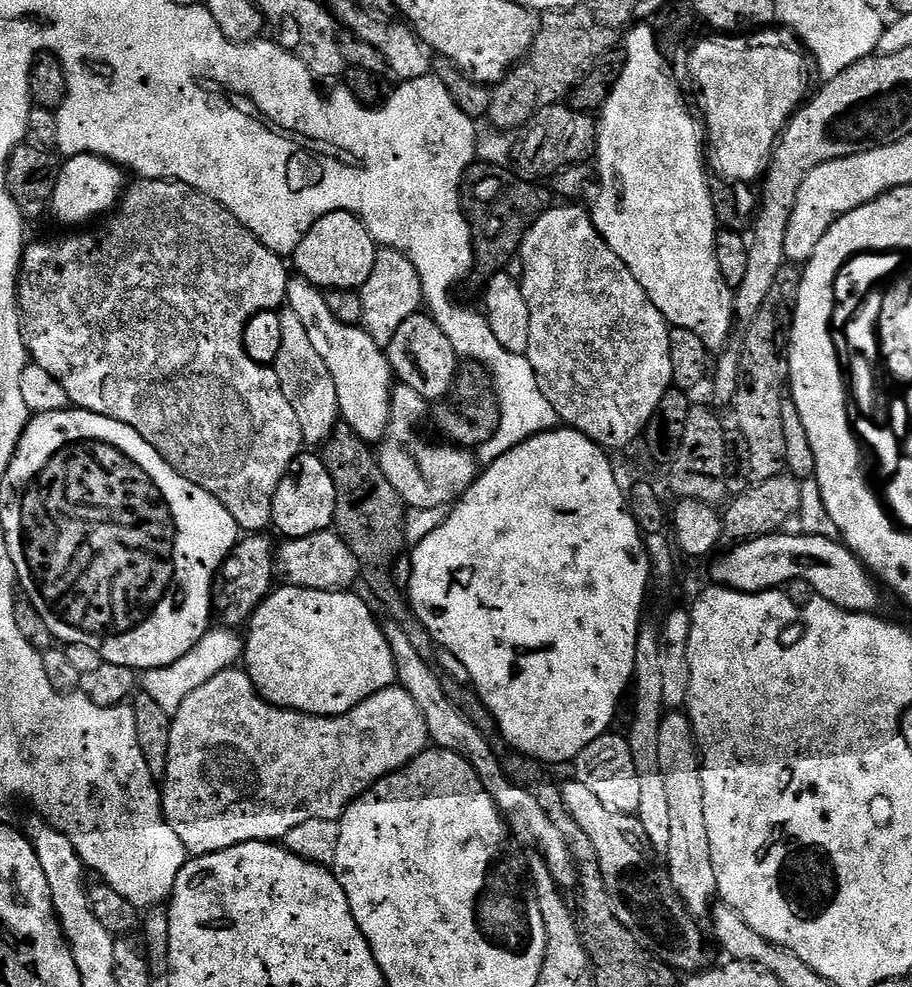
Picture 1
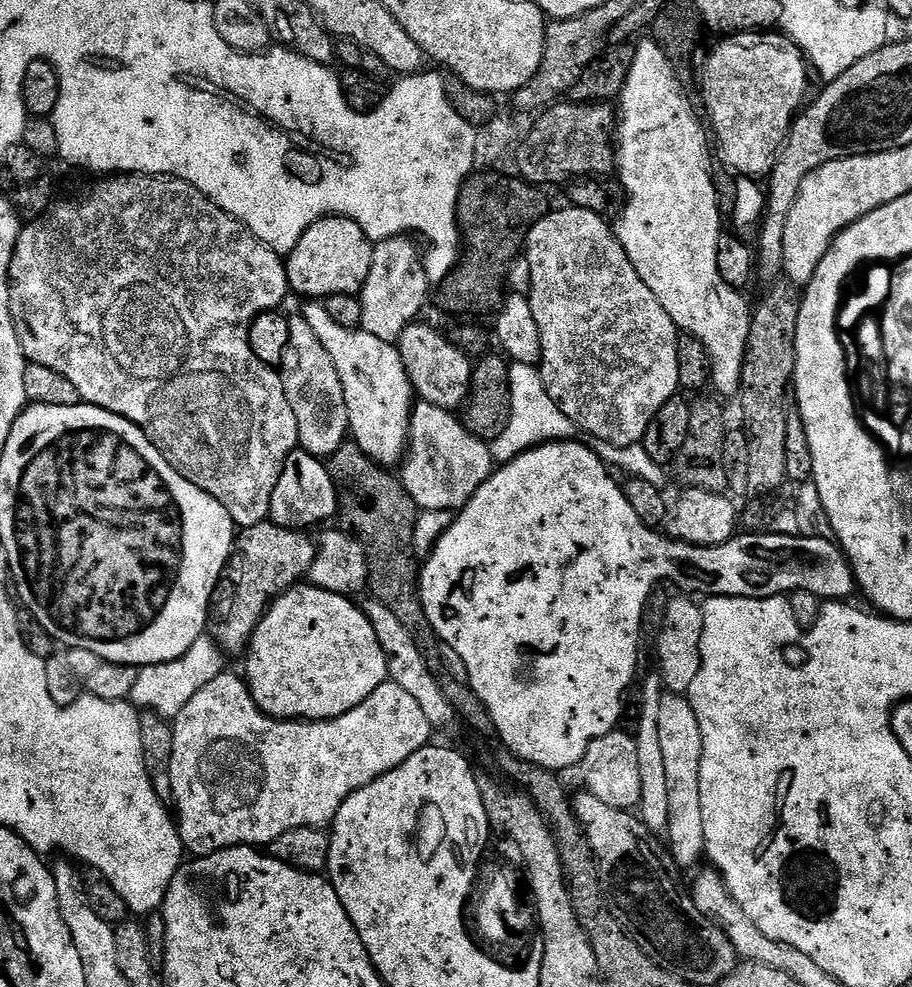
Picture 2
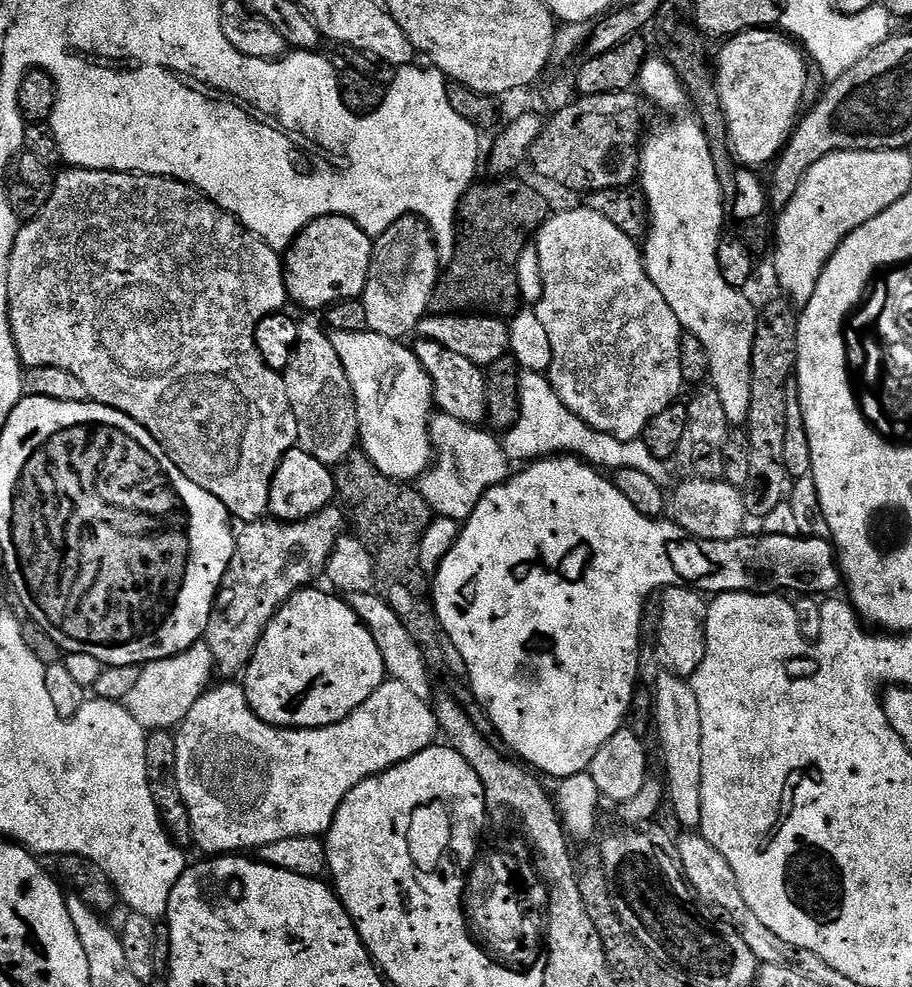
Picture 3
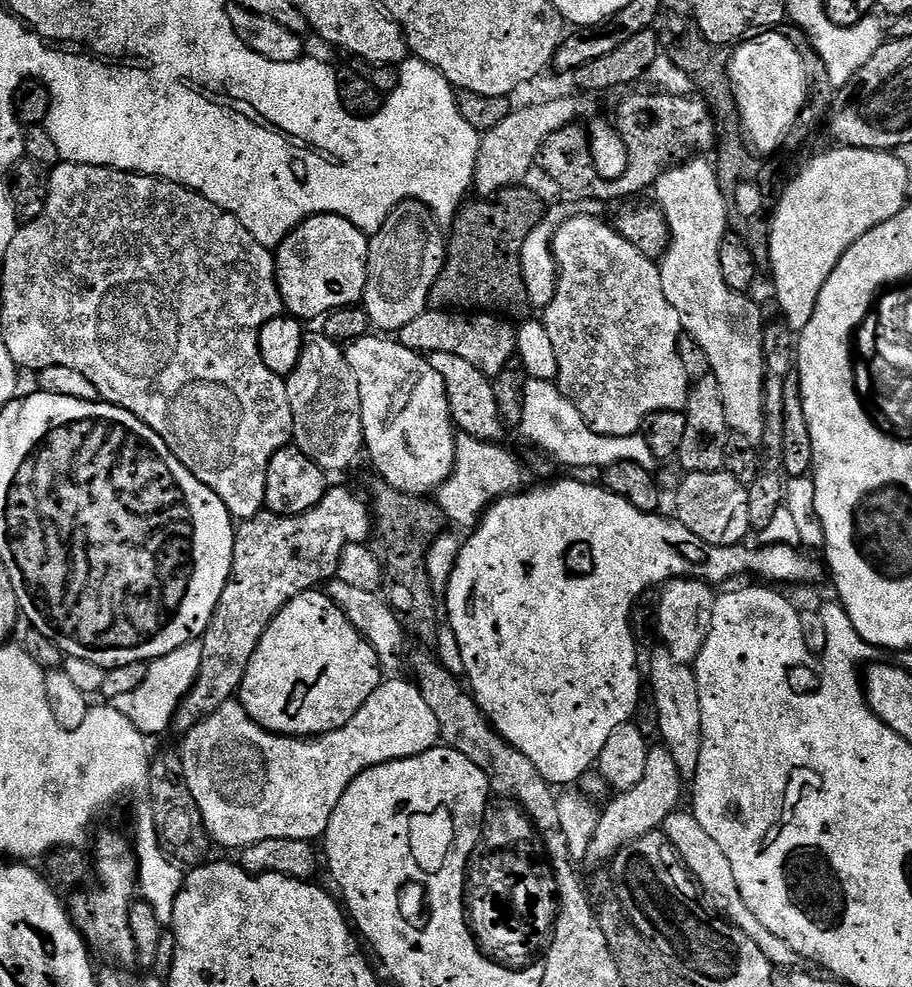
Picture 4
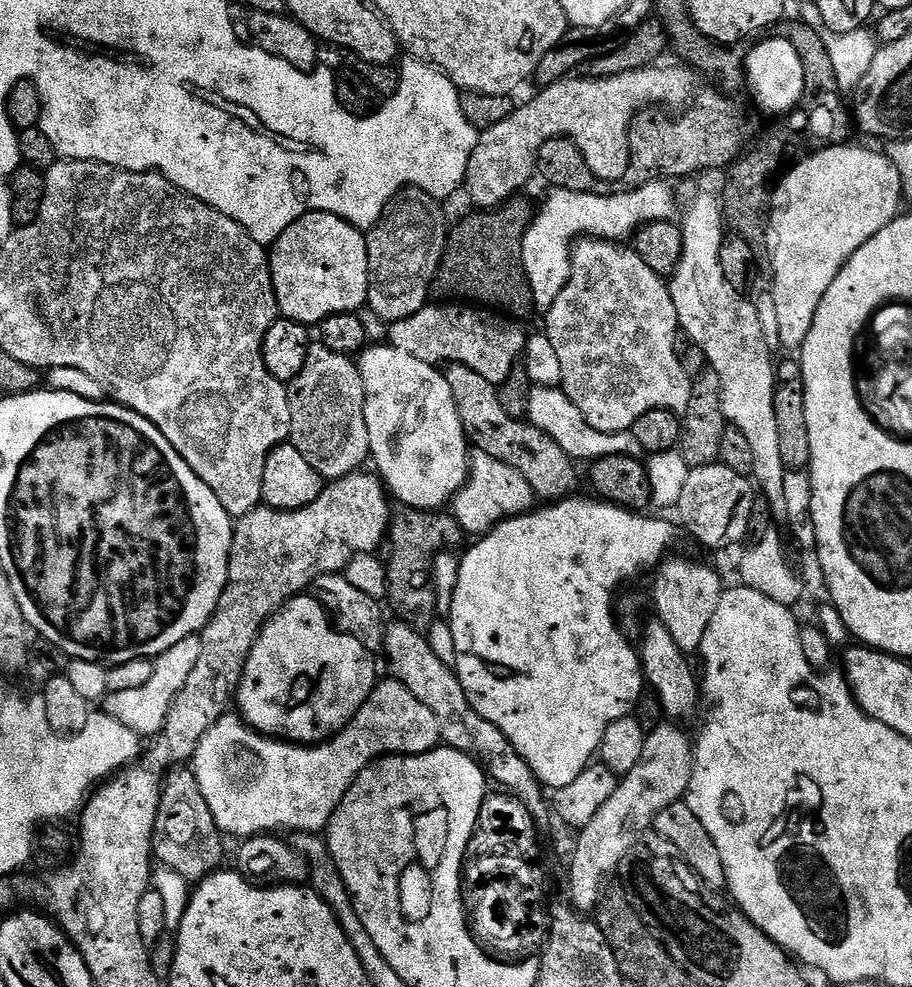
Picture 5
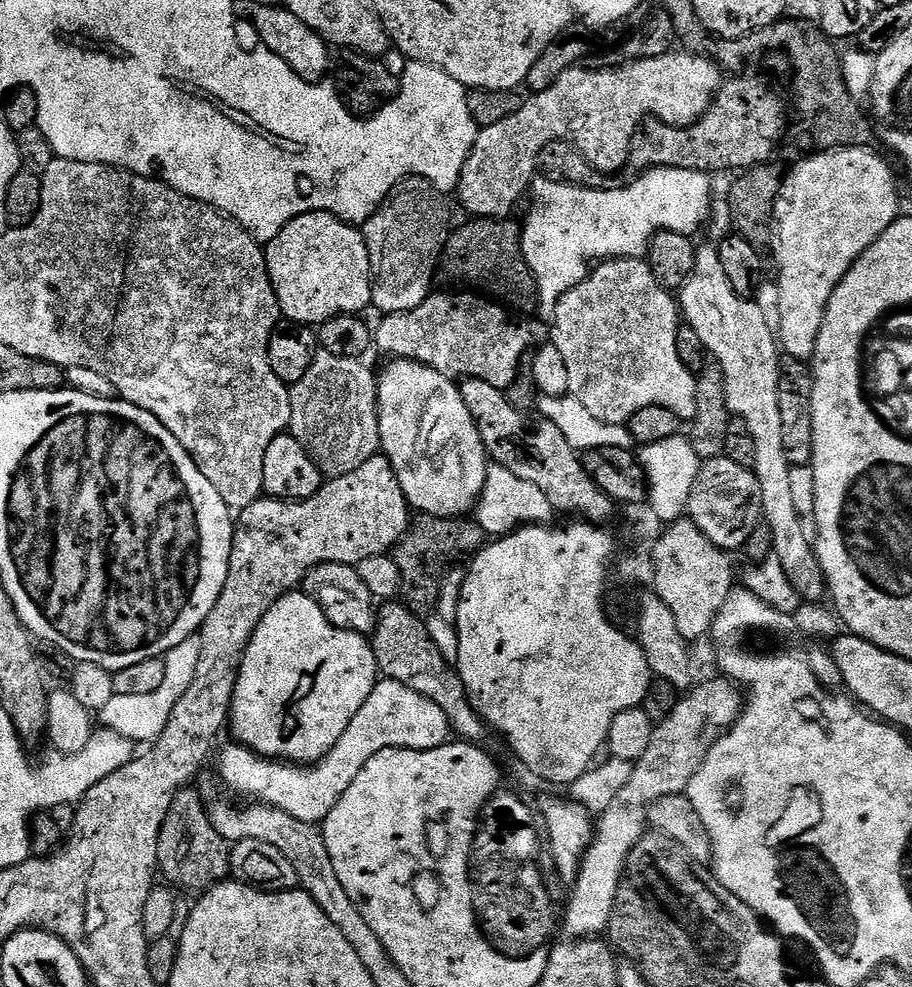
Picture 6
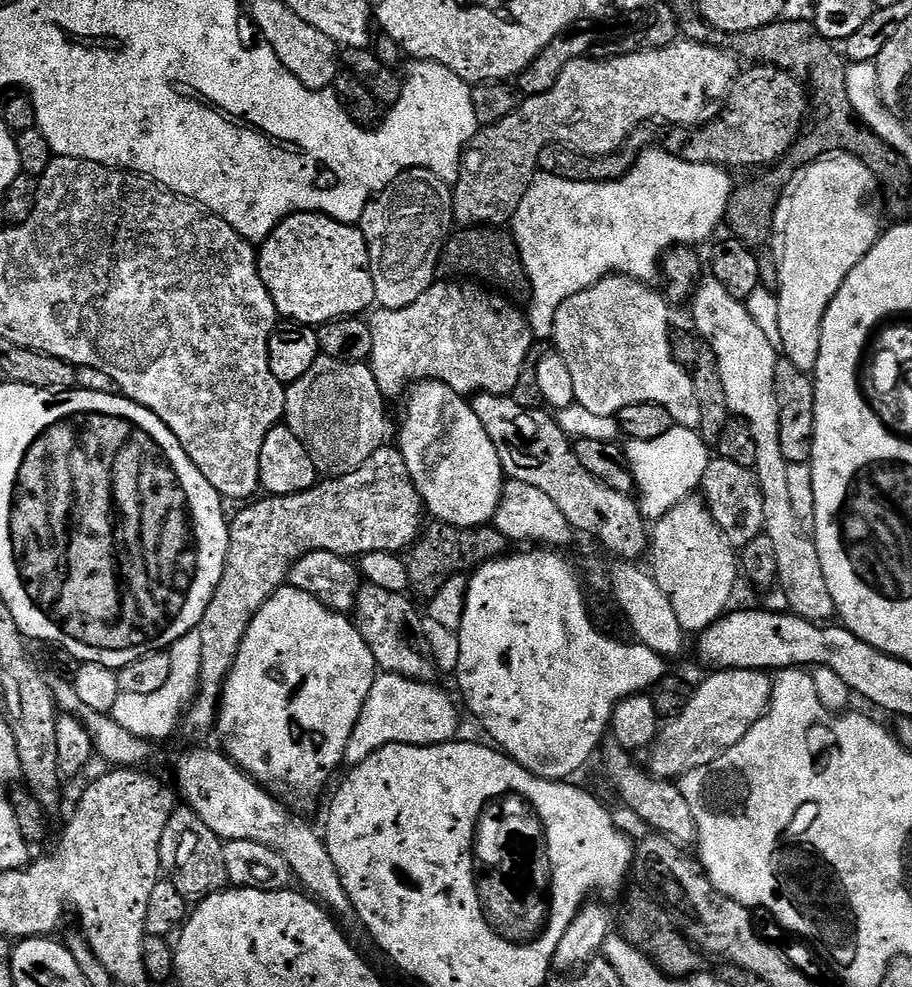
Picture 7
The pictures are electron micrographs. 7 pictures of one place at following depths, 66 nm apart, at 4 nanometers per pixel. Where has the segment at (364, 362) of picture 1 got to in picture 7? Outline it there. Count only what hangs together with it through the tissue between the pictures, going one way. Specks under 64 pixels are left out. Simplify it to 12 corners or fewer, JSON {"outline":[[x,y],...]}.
{"outline":[[411,385],[398,447],[441,524],[496,519],[506,477],[471,403]]}

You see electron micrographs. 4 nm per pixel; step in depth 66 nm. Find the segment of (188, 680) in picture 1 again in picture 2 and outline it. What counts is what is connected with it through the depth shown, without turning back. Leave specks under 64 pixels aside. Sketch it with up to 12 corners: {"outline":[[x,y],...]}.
{"outline":[[205,634],[182,658],[138,671],[137,709],[174,718],[225,671]]}

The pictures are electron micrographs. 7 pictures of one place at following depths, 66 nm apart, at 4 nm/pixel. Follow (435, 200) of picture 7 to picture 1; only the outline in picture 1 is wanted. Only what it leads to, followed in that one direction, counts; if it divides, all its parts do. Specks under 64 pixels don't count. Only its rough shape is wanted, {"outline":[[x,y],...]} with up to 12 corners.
{"outline":[[377,251],[359,289],[365,332],[386,346],[424,304],[414,262]]}

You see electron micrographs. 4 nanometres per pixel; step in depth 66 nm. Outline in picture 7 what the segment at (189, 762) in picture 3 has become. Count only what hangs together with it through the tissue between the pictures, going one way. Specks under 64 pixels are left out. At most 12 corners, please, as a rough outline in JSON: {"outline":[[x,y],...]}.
{"outline":[[377,675],[349,765],[391,744],[457,739],[456,704],[432,682]]}

